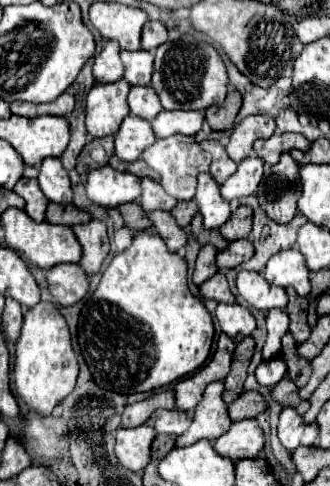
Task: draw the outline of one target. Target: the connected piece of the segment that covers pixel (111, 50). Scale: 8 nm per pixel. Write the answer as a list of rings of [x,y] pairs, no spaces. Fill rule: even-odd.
[[[108,41],[106,47],[100,51],[100,55],[94,59],[92,75],[96,83],[114,83],[122,79],[124,67],[120,61],[120,47],[116,41]]]

